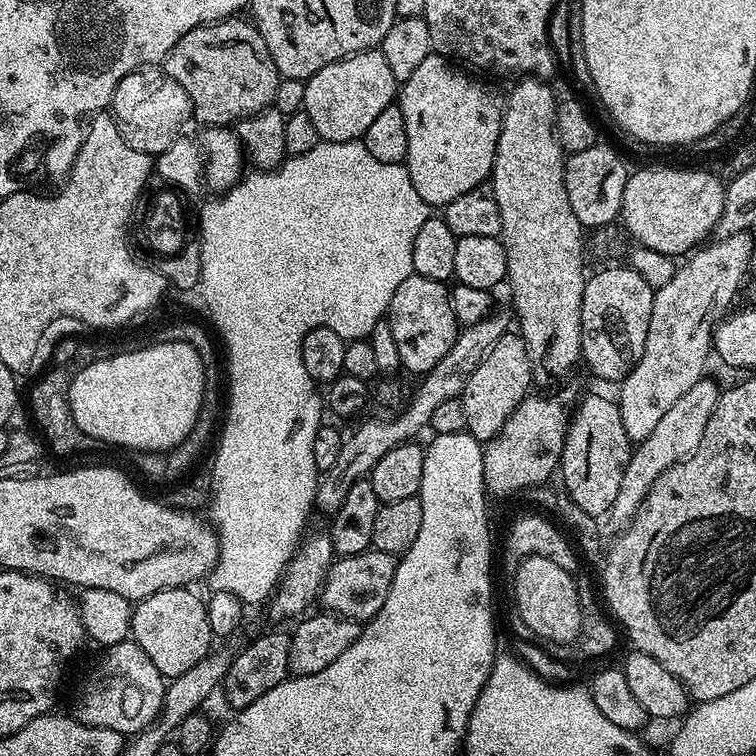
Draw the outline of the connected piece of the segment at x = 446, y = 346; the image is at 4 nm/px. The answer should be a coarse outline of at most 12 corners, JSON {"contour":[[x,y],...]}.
{"contour":[[411,275],[387,322],[405,369],[423,374],[454,346],[449,285]]}

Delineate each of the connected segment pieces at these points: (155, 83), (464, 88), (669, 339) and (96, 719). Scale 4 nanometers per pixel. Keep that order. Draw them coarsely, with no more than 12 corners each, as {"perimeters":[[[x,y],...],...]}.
{"perimeters":[[[149,66],[122,78],[110,114],[157,156],[192,118],[186,90]],[[433,54],[398,88],[430,206],[485,183],[505,101]],[[751,231],[699,247],[655,289],[622,426],[650,438],[705,375],[745,283]],[[131,638],[108,646],[74,715],[125,734],[160,715],[165,681]]]}

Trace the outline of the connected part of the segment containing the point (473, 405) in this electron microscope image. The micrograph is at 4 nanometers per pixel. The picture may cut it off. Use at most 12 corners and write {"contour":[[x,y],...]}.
{"contour":[[519,331],[494,342],[460,393],[466,431],[488,441],[533,387]]}

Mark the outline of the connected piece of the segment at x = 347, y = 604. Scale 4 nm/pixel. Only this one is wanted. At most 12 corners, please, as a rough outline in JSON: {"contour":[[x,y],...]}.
{"contour":[[397,557],[333,559],[319,603],[371,620],[390,594]]}

